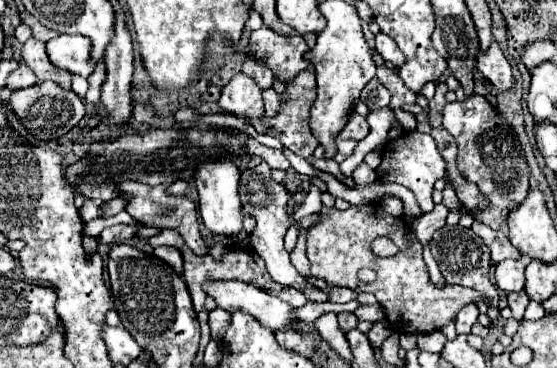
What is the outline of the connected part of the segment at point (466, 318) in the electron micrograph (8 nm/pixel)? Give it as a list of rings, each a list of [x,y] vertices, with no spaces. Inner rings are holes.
[[[473,303],[465,305],[465,307],[457,313],[457,321],[455,321],[457,333],[465,333],[465,335],[467,335],[467,333],[471,331],[473,323],[477,323],[477,315],[479,315],[479,309],[477,309]]]

